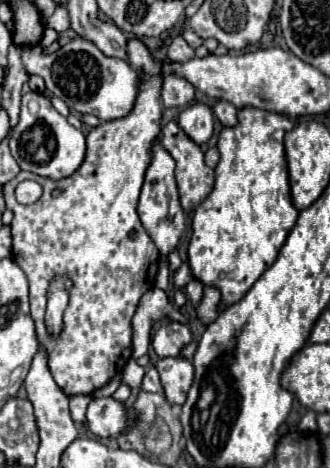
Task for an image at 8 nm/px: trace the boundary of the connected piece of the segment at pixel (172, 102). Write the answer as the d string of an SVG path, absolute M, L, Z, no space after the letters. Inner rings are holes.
M167 74L161 88L161 102L165 108L179 108L189 106L195 96L195 86L189 84L185 78Z

